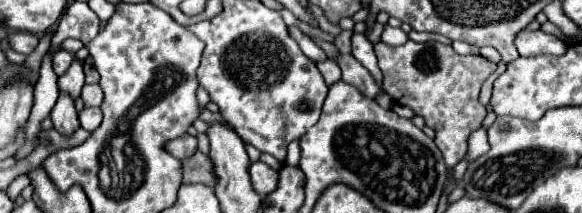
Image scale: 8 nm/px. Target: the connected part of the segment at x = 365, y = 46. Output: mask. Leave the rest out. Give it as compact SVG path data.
M354 34L352 36L352 56L370 70L370 74L376 78L376 82L382 82L382 72L376 64L376 54L372 50L372 42L364 34Z

